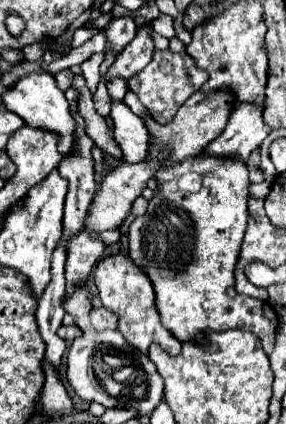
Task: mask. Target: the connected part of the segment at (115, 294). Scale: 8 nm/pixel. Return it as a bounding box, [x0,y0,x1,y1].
[95,254,181,356]

